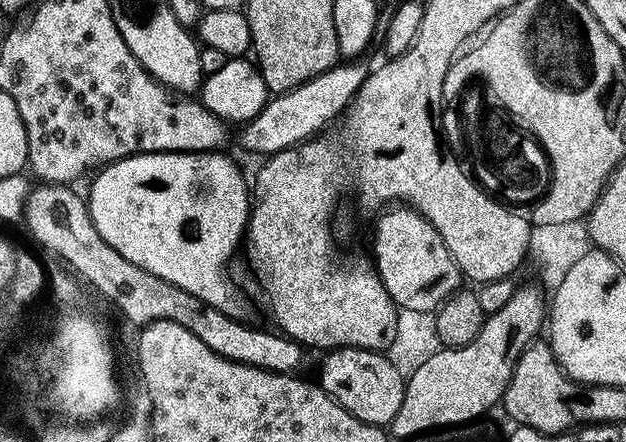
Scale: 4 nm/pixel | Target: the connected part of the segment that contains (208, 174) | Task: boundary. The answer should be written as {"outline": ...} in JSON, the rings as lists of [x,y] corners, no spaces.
{"outline":[[[214,150],[212,152],[138,152],[132,156],[124,156],[121,160],[114,160],[113,163],[104,165],[96,173],[98,176],[94,178],[93,185],[89,188],[87,203],[89,217],[95,230],[99,230],[99,238],[103,238],[103,242],[107,242],[107,246],[111,246],[111,250],[119,250],[119,254],[123,254],[123,258],[127,258],[127,262],[135,262],[135,266],[155,274],[155,278],[163,278],[167,282],[187,290],[187,294],[195,294],[203,302],[207,302],[209,307],[219,310],[231,318],[248,321],[250,319],[249,308],[245,305],[245,300],[241,297],[236,282],[229,277],[229,259],[232,258],[233,251],[240,244],[242,247],[243,237],[249,226],[251,188],[248,183],[245,185],[245,176],[241,173],[240,166],[231,157],[224,156],[225,154],[224,151]]]}

